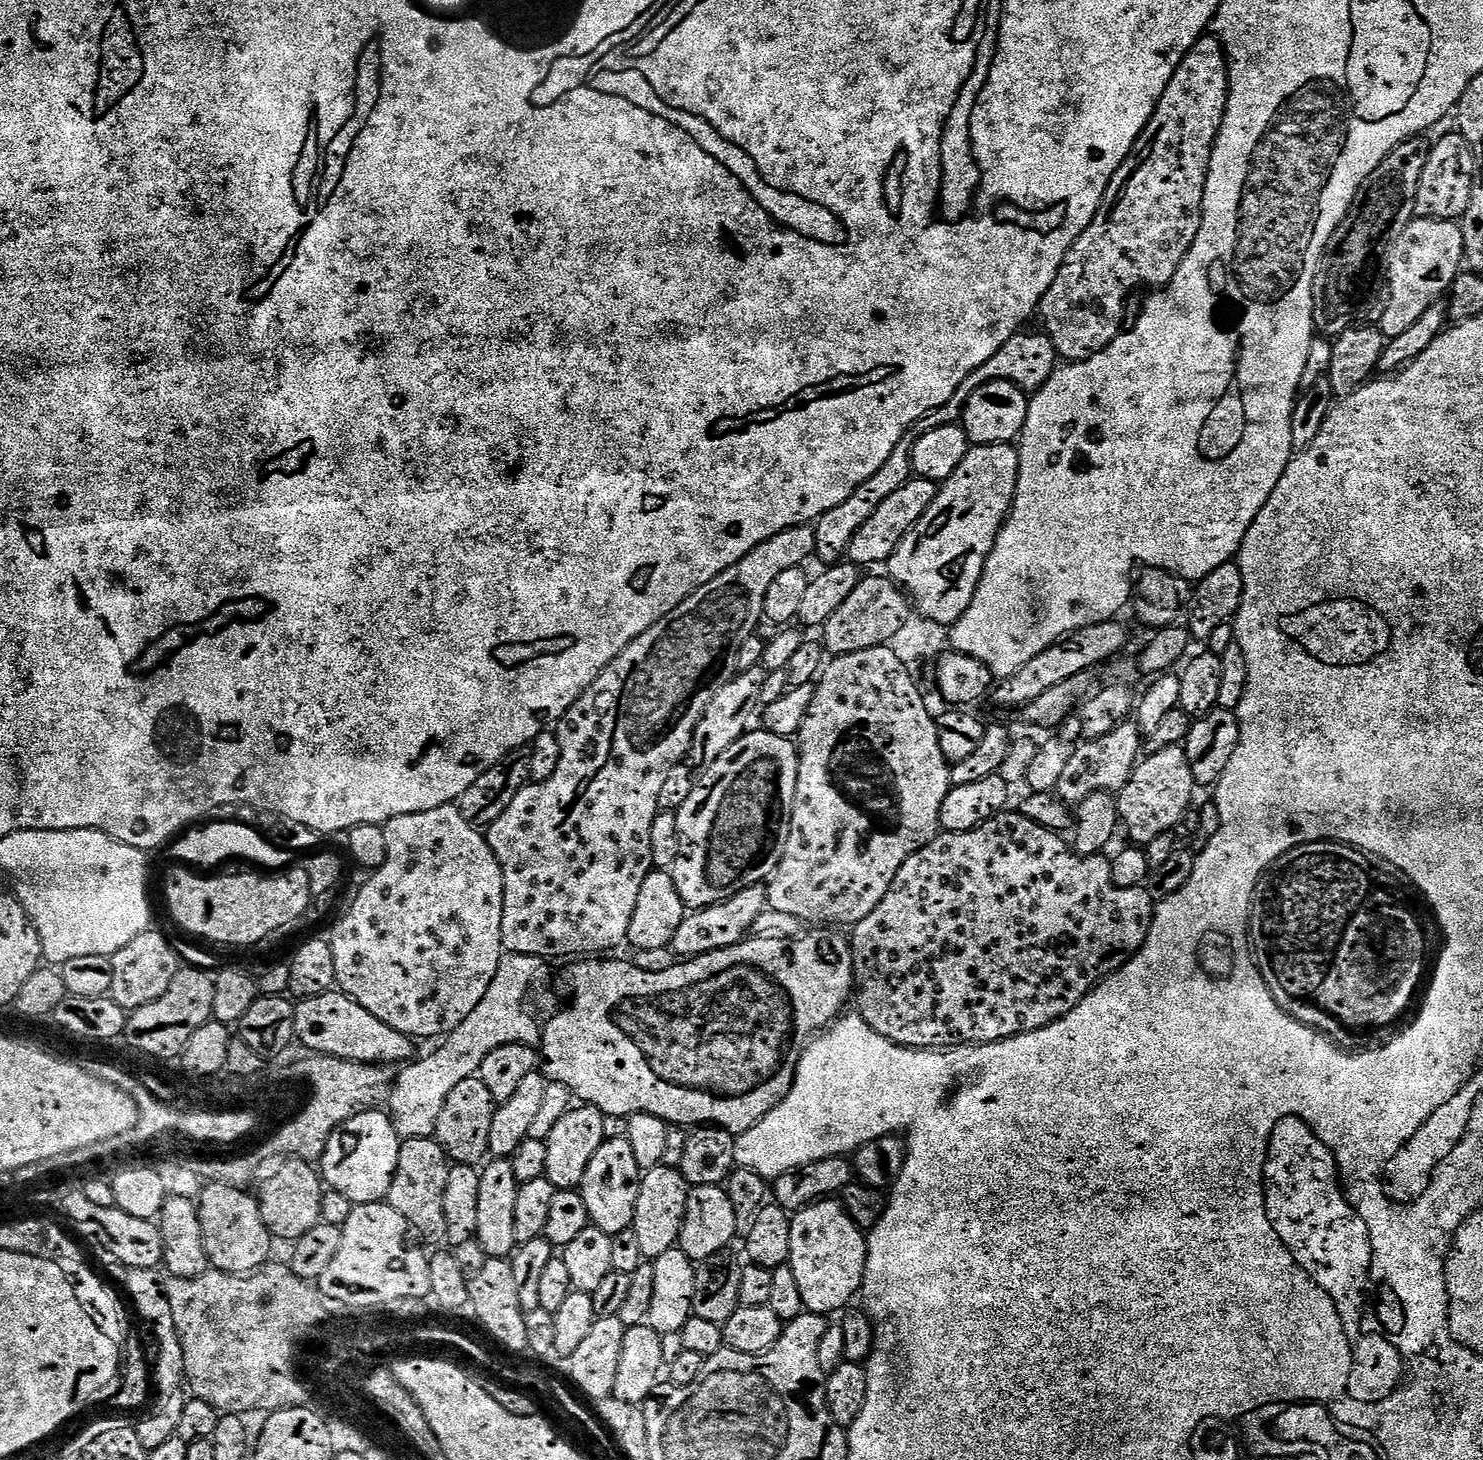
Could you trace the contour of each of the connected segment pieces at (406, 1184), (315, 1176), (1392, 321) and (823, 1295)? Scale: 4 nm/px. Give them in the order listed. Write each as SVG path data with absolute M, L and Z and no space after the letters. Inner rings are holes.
M423 1136L404 1140L398 1154L398 1170L388 1191L386 1203L402 1214L405 1225L417 1228L428 1240L447 1241L448 1211L446 1210L446 1186L450 1182L452 1164L444 1147L434 1138Z
M292 1158L281 1164L284 1165L261 1186L260 1192L258 1191L260 1213L262 1222L266 1222L269 1232L277 1241L294 1242L298 1238L302 1238L302 1234L306 1234L306 1230L314 1230L314 1226L321 1223L320 1208L324 1205L325 1189L322 1187L321 1173L309 1161Z
M1413 218L1406 230L1402 230L1386 261L1390 302L1386 314L1382 314L1378 322L1380 331L1389 341L1410 330L1410 326L1414 326L1414 322L1418 322L1418 318L1422 318L1422 314L1426 314L1426 310L1451 289L1462 271L1460 263L1464 260L1464 252L1464 230L1457 221Z
M839 1199L818 1200L815 1204L800 1209L792 1216L792 1259L790 1267L796 1275L807 1311L829 1314L839 1308L847 1309L855 1296L863 1289L864 1275L868 1270L869 1237L865 1229L856 1223Z

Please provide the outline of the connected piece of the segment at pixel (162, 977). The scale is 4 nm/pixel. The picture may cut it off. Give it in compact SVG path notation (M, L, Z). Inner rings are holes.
M149 930L138 934L138 938L126 942L126 946L122 946L122 950L118 950L110 958L114 966L111 998L129 1014L162 998L162 994L170 990L170 982L174 982L174 978L180 973L182 967L180 956L176 953L175 946L160 932L163 931Z

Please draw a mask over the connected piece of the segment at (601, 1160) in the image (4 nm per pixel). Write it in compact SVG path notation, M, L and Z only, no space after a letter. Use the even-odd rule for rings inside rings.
M605 1139L604 1143L598 1146L594 1158L590 1158L590 1166L586 1170L582 1185L591 1223L609 1234L633 1227L641 1179L642 1169L638 1158L634 1156L634 1146L630 1146L628 1139Z

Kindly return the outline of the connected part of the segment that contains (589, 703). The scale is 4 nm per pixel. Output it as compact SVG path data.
M803 524L797 528L787 528L782 534L774 534L766 542L762 542L746 558L742 558L734 566L730 566L718 578L706 582L698 590L694 590L681 604L670 614L666 614L646 634L642 634L635 642L626 649L618 658L614 658L602 670L602 674L593 682L586 691L566 710L566 714L555 725L554 731L558 738L558 746L562 746L562 762L558 762L558 770L546 782L541 784L530 782L520 791L518 798L506 806L506 814L489 824L486 829L488 844L494 850L500 865L504 870L504 914L502 918L502 936L504 946L508 952L517 952L527 956L572 956L568 958L592 958L597 954L608 954L611 948L616 948L627 941L630 930L630 918L634 918L634 906L638 906L638 893L642 891L642 882L654 870L652 863L652 850L650 848L650 826L654 826L656 813L661 811L660 795L662 785L666 778L670 778L670 770L678 766L687 756L694 730L706 714L706 706L710 706L710 698L718 694L722 686L726 686L736 675L738 669L738 654L746 642L746 638L757 635L760 620L765 619L764 603L766 602L766 590L770 590L770 582L783 574L785 570L801 567L804 559L810 557L816 551L816 529Z

